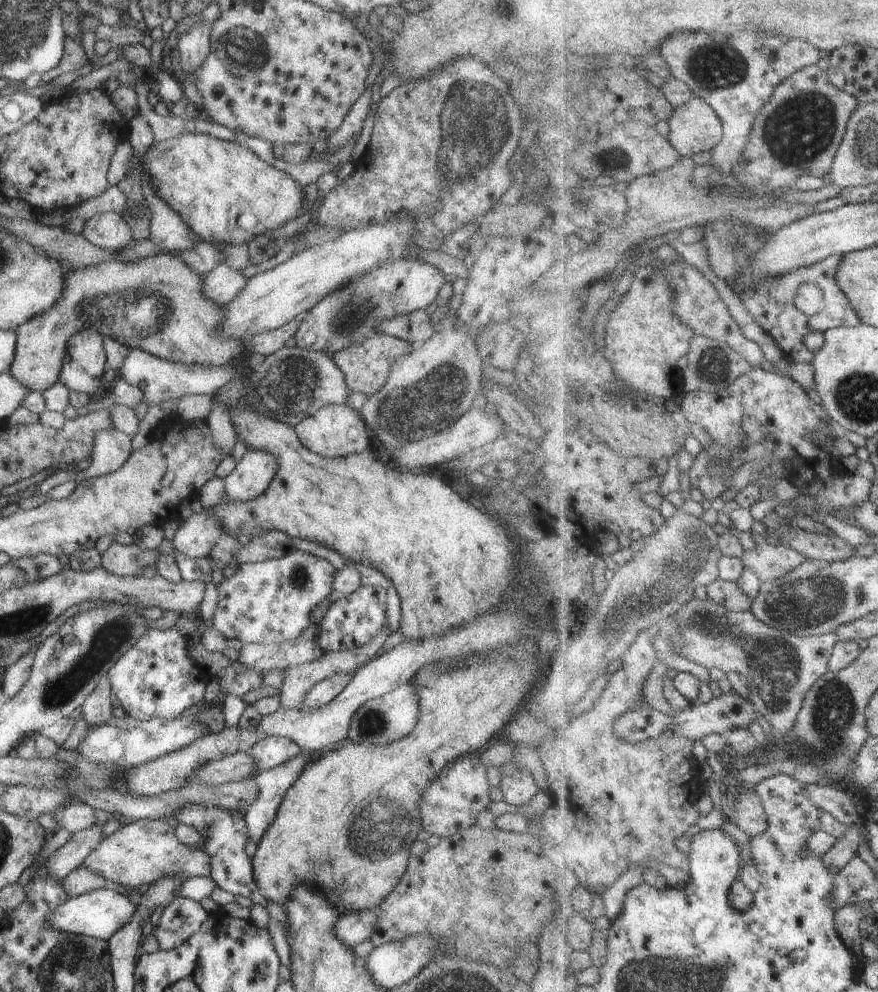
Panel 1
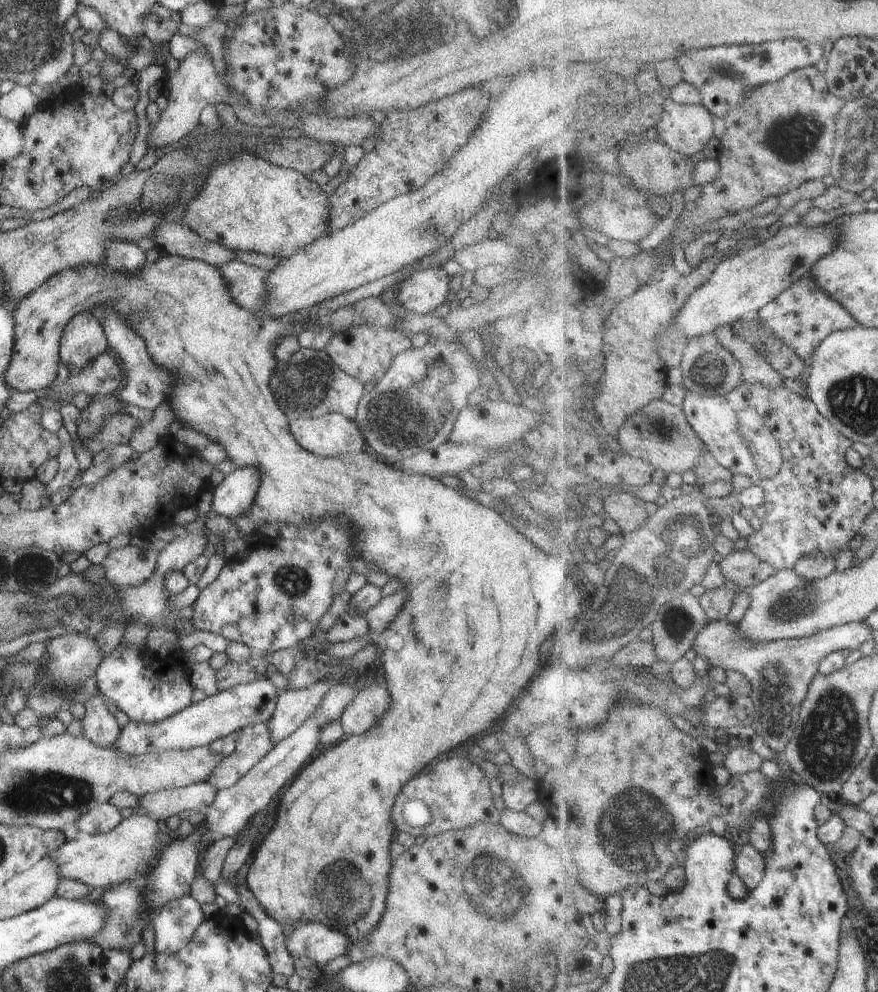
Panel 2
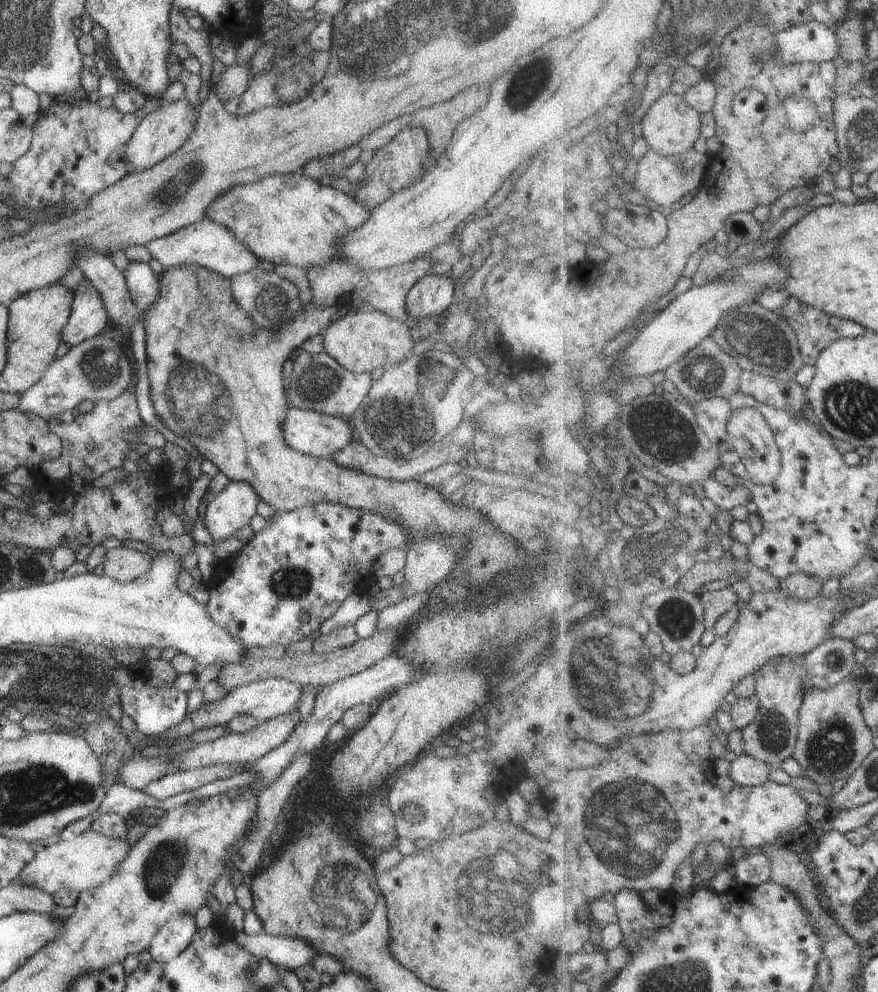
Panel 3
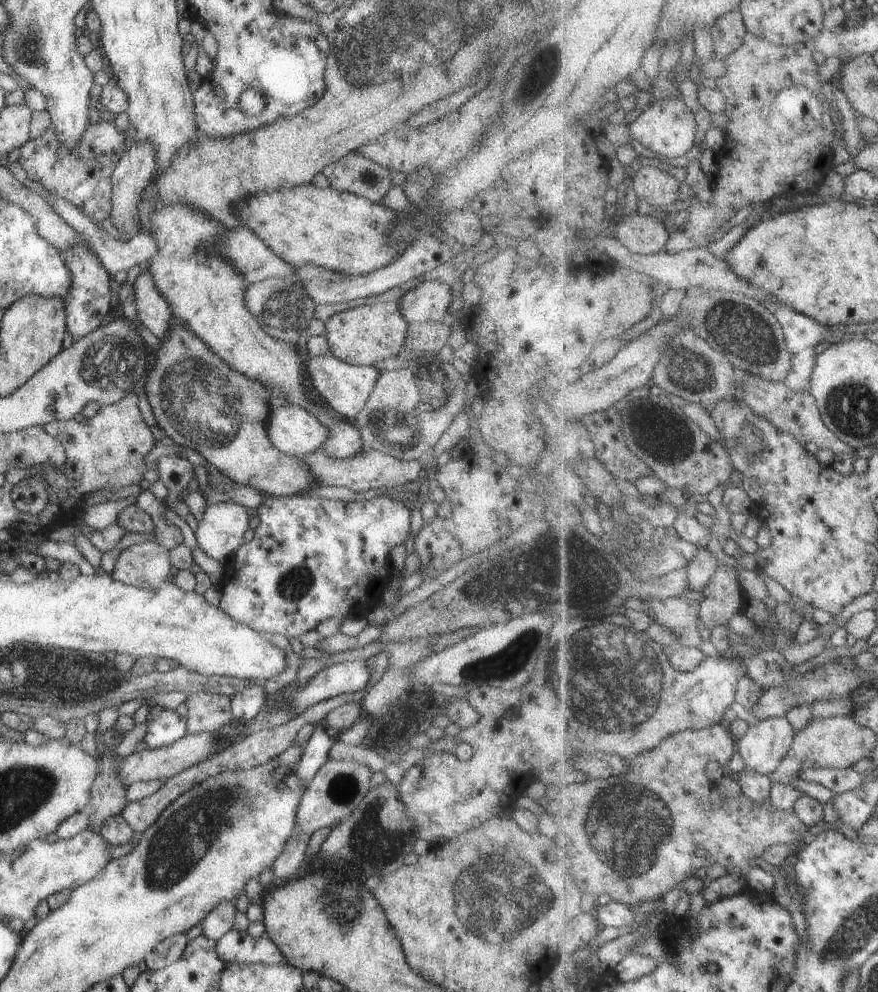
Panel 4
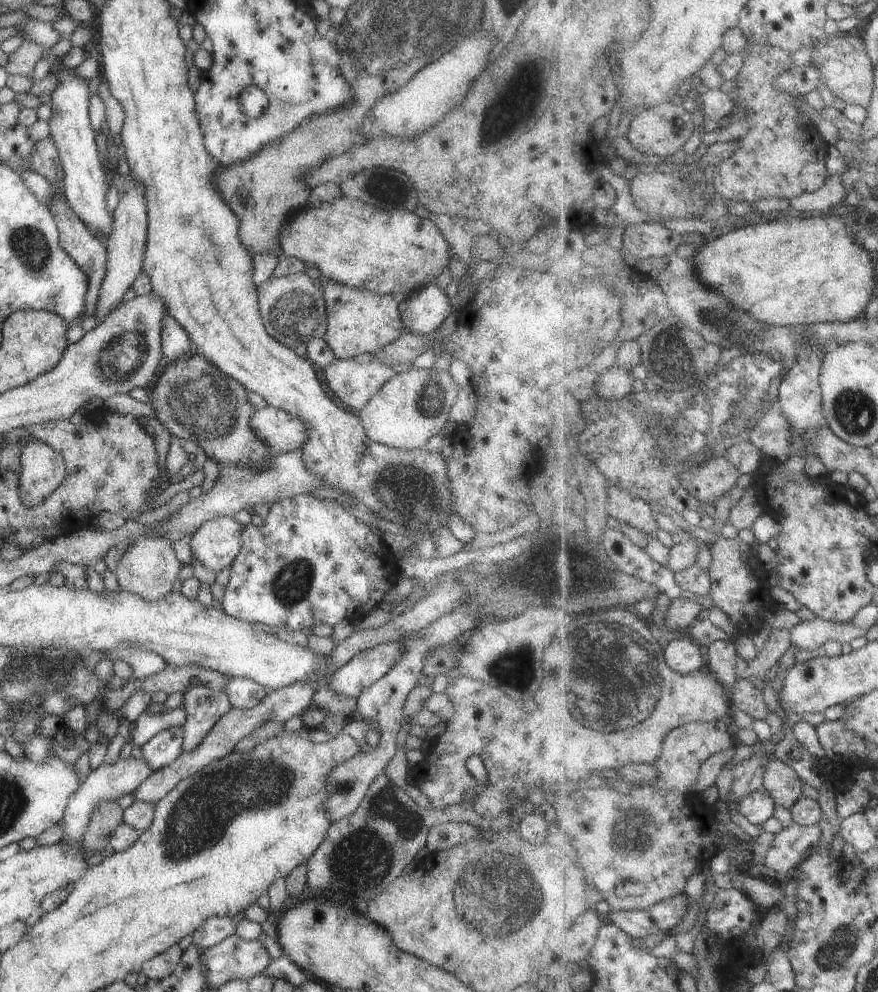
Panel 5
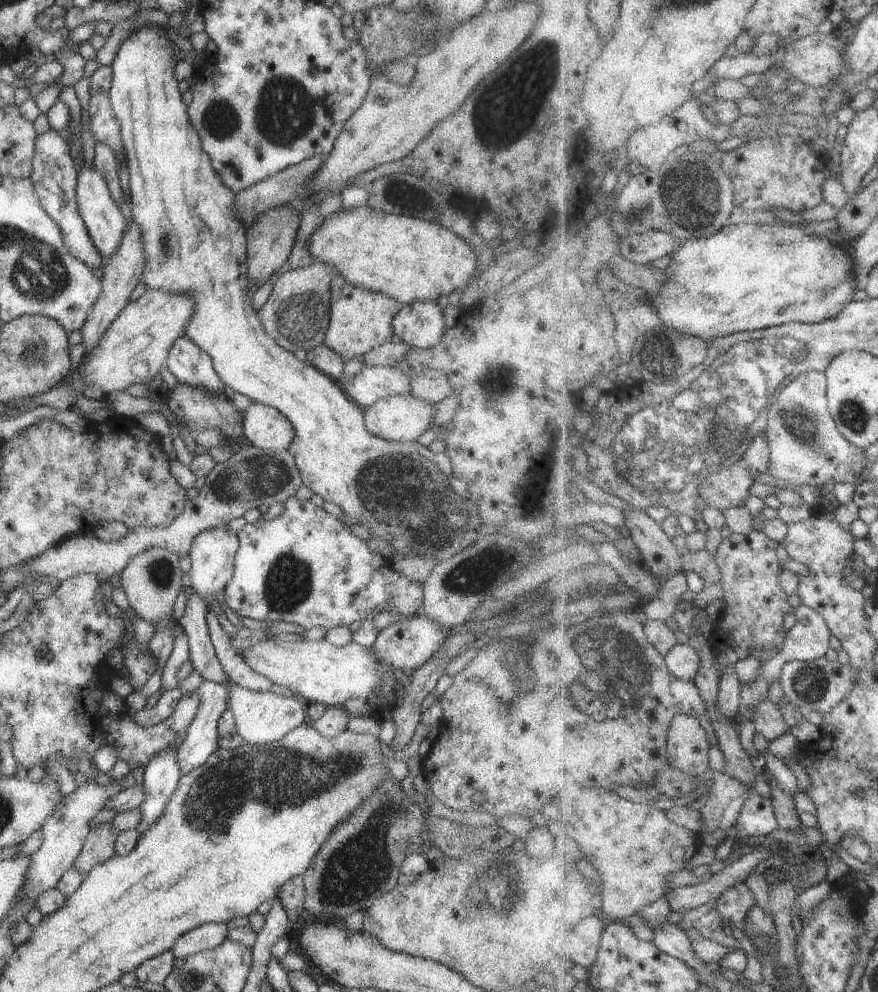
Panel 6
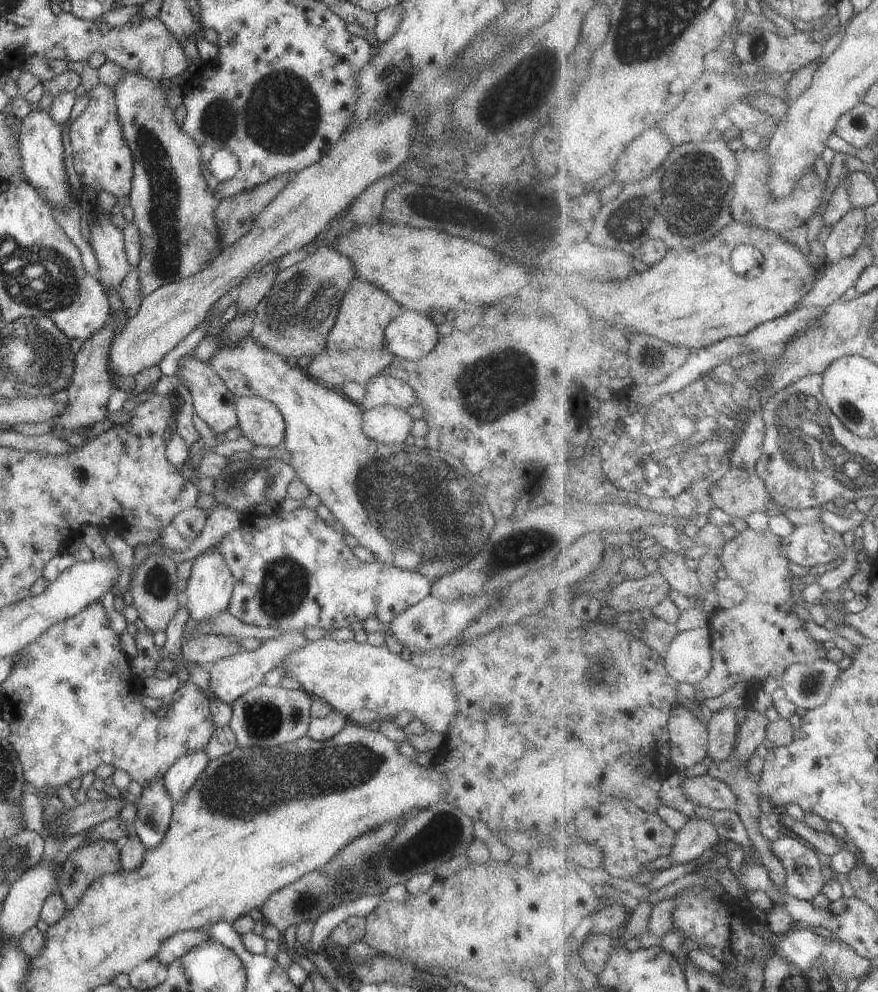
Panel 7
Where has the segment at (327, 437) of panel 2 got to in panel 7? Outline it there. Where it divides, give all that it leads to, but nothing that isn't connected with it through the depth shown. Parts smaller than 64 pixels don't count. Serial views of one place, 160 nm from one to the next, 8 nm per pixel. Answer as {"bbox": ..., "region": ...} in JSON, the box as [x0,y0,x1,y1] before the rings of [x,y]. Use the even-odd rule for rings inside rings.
{"bbox":[237,397,285,447],"region":[[[237,397],[237,426],[255,445],[276,447],[285,439],[285,420],[274,403],[264,397]]]}

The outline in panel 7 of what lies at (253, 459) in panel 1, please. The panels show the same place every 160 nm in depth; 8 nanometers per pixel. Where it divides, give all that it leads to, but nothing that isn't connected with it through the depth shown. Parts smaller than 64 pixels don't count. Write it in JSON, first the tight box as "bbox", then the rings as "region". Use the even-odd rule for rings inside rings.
{"bbox":[185,546,234,620],"region":[[[214,546],[208,547],[193,560],[191,575],[187,581],[185,592],[188,600],[186,608],[190,618],[208,620],[222,610],[226,610],[234,589],[233,574],[227,565],[225,556]]]}

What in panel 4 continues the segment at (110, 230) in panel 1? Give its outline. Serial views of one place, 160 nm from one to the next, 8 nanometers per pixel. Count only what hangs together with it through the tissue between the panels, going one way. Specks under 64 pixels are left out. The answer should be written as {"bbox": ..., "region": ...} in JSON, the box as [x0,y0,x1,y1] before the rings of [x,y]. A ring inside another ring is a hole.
{"bbox":[132,271,174,340],"region":[[[142,271],[132,282],[137,318],[154,336],[162,340],[174,318],[168,301],[155,287],[151,272]]]}

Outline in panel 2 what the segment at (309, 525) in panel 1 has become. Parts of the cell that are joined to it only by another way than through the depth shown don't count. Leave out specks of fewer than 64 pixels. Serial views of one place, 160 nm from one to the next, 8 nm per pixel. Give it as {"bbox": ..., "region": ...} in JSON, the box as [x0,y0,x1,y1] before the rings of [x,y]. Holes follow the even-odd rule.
{"bbox":[2,253,587,943],"region":[[[162,253],[158,260],[152,263],[146,262],[141,269],[138,269],[131,275],[114,272],[109,268],[107,262],[106,265],[86,263],[54,273],[44,284],[22,297],[11,308],[15,343],[10,364],[2,376],[6,384],[14,392],[37,391],[40,393],[43,390],[48,390],[55,383],[58,362],[61,361],[59,346],[64,327],[73,316],[84,311],[90,311],[94,306],[98,305],[115,307],[115,310],[120,315],[123,315],[125,323],[145,340],[149,355],[157,362],[157,365],[172,371],[175,376],[177,374],[178,378],[175,378],[175,386],[169,391],[168,396],[168,402],[171,404],[177,420],[186,427],[205,434],[211,442],[222,444],[227,452],[227,458],[232,460],[236,467],[250,465],[255,466],[261,472],[258,498],[254,499],[248,513],[244,514],[244,518],[218,518],[216,514],[208,513],[205,516],[204,526],[206,531],[213,532],[221,539],[232,539],[235,536],[246,537],[251,532],[258,530],[259,526],[265,522],[273,524],[278,522],[282,523],[282,525],[294,524],[297,527],[302,527],[307,523],[318,521],[321,517],[330,520],[342,519],[345,521],[345,525],[350,528],[350,544],[355,548],[360,558],[366,563],[377,565],[380,571],[386,572],[392,579],[402,582],[407,588],[407,599],[401,604],[396,618],[386,627],[384,632],[379,634],[379,638],[376,640],[378,655],[382,664],[384,664],[385,676],[383,681],[386,682],[390,691],[390,698],[393,700],[389,710],[385,711],[383,717],[375,726],[369,728],[365,733],[345,736],[333,747],[324,749],[317,758],[311,759],[307,766],[302,768],[300,774],[294,777],[292,784],[282,794],[280,808],[278,808],[278,814],[276,814],[272,830],[262,840],[258,850],[254,850],[256,854],[254,854],[245,882],[247,887],[257,896],[258,902],[269,914],[270,918],[277,920],[282,926],[284,924],[296,925],[302,922],[318,922],[346,933],[346,936],[349,936],[350,943],[360,940],[376,928],[385,911],[385,902],[389,893],[389,874],[392,866],[390,864],[390,844],[400,834],[391,818],[397,796],[412,777],[428,768],[430,762],[443,752],[456,748],[458,744],[461,745],[468,740],[479,739],[482,735],[496,736],[496,731],[505,715],[506,708],[510,706],[514,699],[523,694],[531,678],[543,666],[540,660],[550,632],[554,630],[554,627],[560,626],[562,620],[572,621],[581,614],[585,607],[587,594],[584,592],[581,584],[578,584],[578,576],[574,572],[572,563],[569,563],[570,568],[566,568],[562,562],[556,562],[553,557],[544,555],[543,552],[540,552],[534,546],[532,541],[528,542],[522,533],[518,532],[510,523],[500,517],[494,509],[484,507],[477,500],[467,497],[462,489],[456,490],[447,487],[437,477],[407,473],[402,469],[394,467],[392,463],[380,459],[367,448],[364,448],[359,453],[344,453],[338,456],[323,457],[307,451],[297,443],[294,435],[291,434],[290,423],[286,420],[287,416],[280,408],[278,400],[275,398],[269,385],[270,377],[280,367],[280,363],[274,356],[276,346],[284,337],[288,335],[297,336],[298,333],[308,327],[320,325],[321,327],[332,329],[334,336],[324,348],[330,355],[330,358],[346,374],[358,379],[362,384],[366,384],[370,380],[378,382],[388,370],[393,358],[411,348],[410,340],[412,338],[412,334],[406,334],[406,332],[398,330],[397,316],[393,313],[393,308],[389,307],[380,296],[360,300],[352,306],[348,305],[339,308],[331,314],[318,313],[316,306],[314,306],[312,309],[304,309],[298,313],[277,319],[273,319],[270,316],[260,318],[258,314],[254,314],[234,302],[229,289],[227,292],[227,282],[223,279],[219,267],[214,267],[198,259],[186,259],[178,255]]]}

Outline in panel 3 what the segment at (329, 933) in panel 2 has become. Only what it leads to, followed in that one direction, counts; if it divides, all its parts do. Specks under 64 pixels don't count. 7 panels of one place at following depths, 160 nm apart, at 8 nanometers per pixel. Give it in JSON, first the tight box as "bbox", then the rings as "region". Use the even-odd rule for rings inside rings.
{"bbox":[235,930,318,970],"region":[[[242,930],[237,932],[235,943],[260,960],[266,959],[273,965],[292,970],[311,963],[318,956],[310,943],[297,936],[269,935],[266,932],[251,935]]]}

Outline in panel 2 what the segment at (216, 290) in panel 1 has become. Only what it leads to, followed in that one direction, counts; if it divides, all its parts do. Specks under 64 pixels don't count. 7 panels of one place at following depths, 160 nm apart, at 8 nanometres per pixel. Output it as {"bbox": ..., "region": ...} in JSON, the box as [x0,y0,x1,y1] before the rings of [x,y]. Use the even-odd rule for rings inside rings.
{"bbox":[219,260,267,314],"region":[[[234,260],[221,264],[219,271],[227,282],[231,298],[246,310],[258,314],[263,305],[267,270]]]}

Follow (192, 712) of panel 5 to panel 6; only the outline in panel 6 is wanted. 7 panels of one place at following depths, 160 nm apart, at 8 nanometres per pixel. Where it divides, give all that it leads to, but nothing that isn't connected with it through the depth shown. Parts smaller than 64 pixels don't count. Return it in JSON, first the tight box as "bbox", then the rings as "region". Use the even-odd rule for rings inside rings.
{"bbox":[176,680,229,775],"region":[[[204,680],[194,692],[198,695],[200,701],[197,716],[194,717],[190,726],[187,726],[186,738],[184,738],[182,744],[176,750],[182,775],[204,764],[208,757],[217,749],[219,746],[219,734],[217,731],[219,718],[229,708],[228,688],[225,685]]]}

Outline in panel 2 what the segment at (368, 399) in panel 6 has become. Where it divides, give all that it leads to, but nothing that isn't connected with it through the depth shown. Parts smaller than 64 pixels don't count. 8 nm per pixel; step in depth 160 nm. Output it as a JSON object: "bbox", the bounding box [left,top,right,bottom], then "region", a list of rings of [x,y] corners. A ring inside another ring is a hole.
{"bbox":[269,347,366,421],"region":[[[302,347],[289,356],[285,365],[278,367],[270,377],[269,385],[290,421],[297,417],[319,417],[329,412],[337,412],[354,420],[359,400],[366,392],[364,384],[346,374],[324,349],[317,351]]]}

